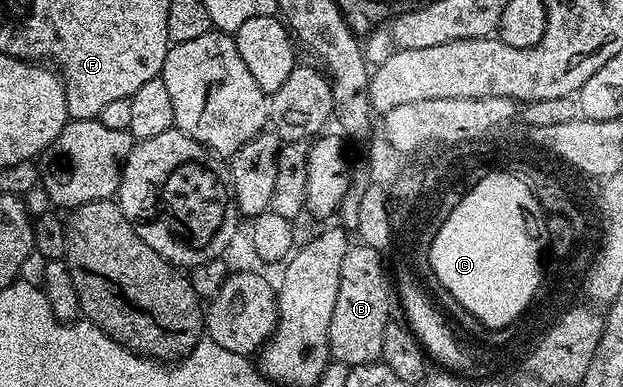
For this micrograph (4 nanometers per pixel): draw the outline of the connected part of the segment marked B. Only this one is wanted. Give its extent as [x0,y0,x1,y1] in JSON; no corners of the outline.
[328,244,394,366]

